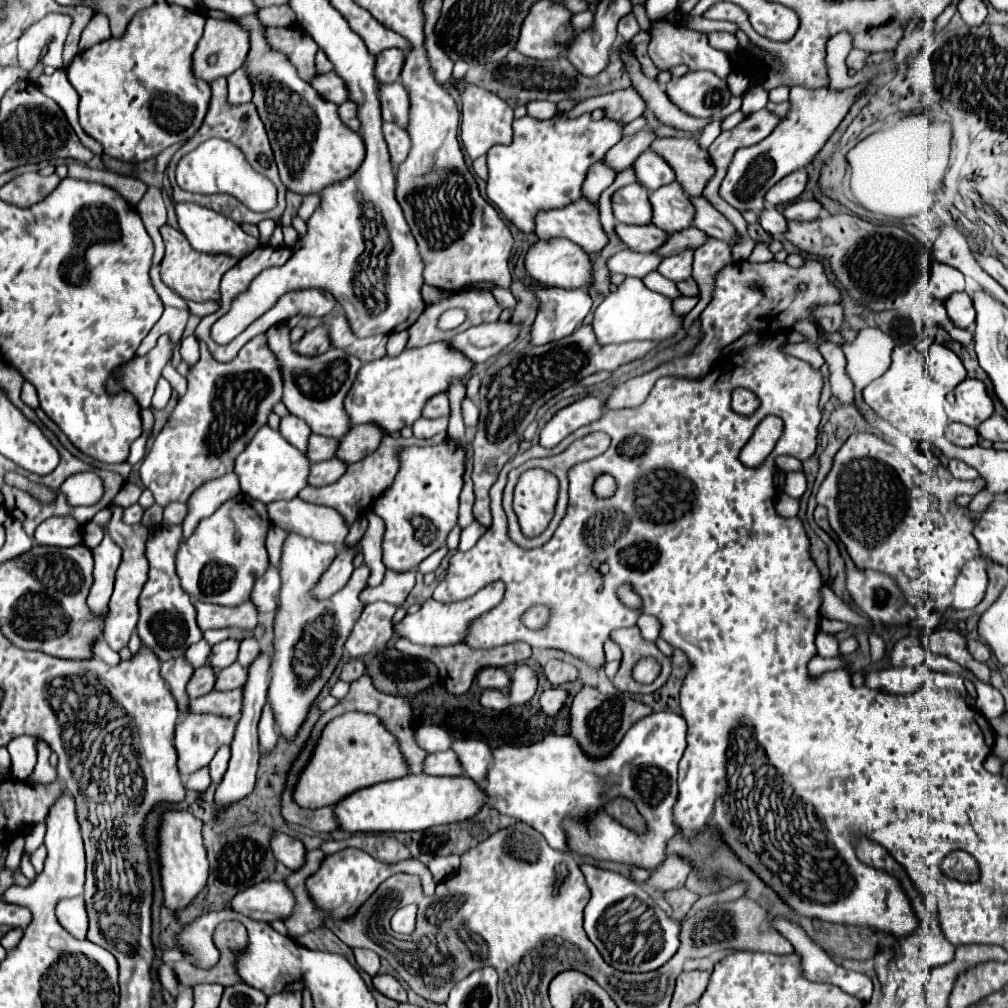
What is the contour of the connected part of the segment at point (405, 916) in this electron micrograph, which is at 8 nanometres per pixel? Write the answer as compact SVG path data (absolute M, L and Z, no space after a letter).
M405 906L393 916L393 930L399 934L411 934L415 930L415 906Z

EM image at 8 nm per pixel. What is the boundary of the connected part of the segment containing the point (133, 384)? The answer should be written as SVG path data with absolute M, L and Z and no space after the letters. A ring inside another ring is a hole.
M161 336L159 344L147 356L135 356L131 362L125 362L113 370L115 380L123 390L131 392L140 407L150 406L156 384L163 366L171 358L169 336Z

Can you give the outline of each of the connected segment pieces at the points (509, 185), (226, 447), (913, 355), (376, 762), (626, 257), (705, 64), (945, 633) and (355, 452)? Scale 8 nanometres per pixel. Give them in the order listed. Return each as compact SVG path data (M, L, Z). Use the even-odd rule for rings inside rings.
M589 112L579 118L557 114L557 118L549 120L531 116L513 120L513 142L501 146L495 144L495 148L487 152L489 200L523 234L533 234L535 216L539 212L565 208L583 196L581 186L589 166L601 160L623 138L623 128L625 122L611 118L593 120Z
M265 334L251 338L239 356L225 364L217 362L201 342L201 358L189 368L187 392L141 464L141 480L153 492L155 502L163 508L171 502L185 504L209 480L231 474L239 452L267 424L273 406L281 400L283 374Z
M899 344L893 348L893 362L891 362L891 368L875 378L871 384L867 384L867 388L863 388L863 400L887 422L891 422L895 428L899 428L901 432L905 432L907 436L911 438L917 438L917 440L927 440L931 444L935 444L937 448L943 450L943 444L949 444L947 436L945 436L945 430L947 430L947 424L951 422L945 412L943 412L943 404L945 404L945 396L947 396L947 388L943 388L941 384L937 384L935 380L931 380L929 372L927 372L927 366L925 366L925 354L921 354L913 344Z
M347 712L325 726L313 758L303 770L293 796L297 804L303 804L303 808L335 806L347 798L347 794L379 782L403 778L407 774L409 768L399 748L399 740L395 740L395 736L383 728L383 722L375 714Z
M623 250L623 252L617 252L615 256L611 256L607 266L611 272L621 272L625 276L645 278L649 272L657 270L661 260L663 258L655 256L655 252L653 254L639 254L635 250Z
M663 21L651 22L649 32L653 38L651 38L651 44L648 45L648 55L651 56L653 64L659 70L669 70L681 62L689 70L711 70L713 74L717 74L722 79L726 79L733 70L728 56L711 48L705 34L691 30L687 26ZM665 54L667 54L667 58L673 58L673 60L667 60Z
M935 630L935 632L931 632L931 634L925 636L925 646L933 654L947 656L947 658L959 662L961 666L969 668L979 680L989 682L989 668L987 668L987 664L977 662L967 652L967 638L961 636L959 632L953 632L953 630Z
M377 424L353 426L351 432L341 438L341 444L339 444L339 450L335 456L347 464L353 464L353 462L365 458L367 454L371 454L379 446L379 438L383 438L385 434L387 432L383 428L379 428Z

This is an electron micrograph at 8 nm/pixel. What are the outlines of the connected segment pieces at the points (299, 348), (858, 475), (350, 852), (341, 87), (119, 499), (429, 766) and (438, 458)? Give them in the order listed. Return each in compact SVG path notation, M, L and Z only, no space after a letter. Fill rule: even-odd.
M323 326L307 332L297 344L295 344L295 352L299 352L301 356L319 356L323 352L327 352L331 348L331 340L327 340L327 330Z
M857 432L857 434L851 434L851 438L845 442L845 448L841 448L835 454L833 468L817 492L817 502L825 504L829 512L831 528L847 546L849 556L859 568L863 570L869 568L869 570L879 570L879 572L889 574L897 582L897 586L905 592L905 598L911 606L921 606L925 604L925 600L931 598L935 608L947 620L957 622L957 620L967 620L971 612L951 608L953 582L965 562L983 558L983 554L979 552L979 542L973 536L977 516L967 506L959 506L955 498L959 494L965 494L963 490L981 490L981 488L983 488L981 478L957 480L933 456L925 456L925 454L907 456L899 448L887 444L875 434ZM955 518L957 518L957 540L953 540Z
M345 848L341 852L335 852L335 854L327 856L323 860L319 872L315 872L307 880L307 890L313 896L313 900L317 902L317 906L331 910L333 916L337 916L337 918L347 918L359 908L359 904L363 904L371 896L371 892L377 890L377 886L383 880L387 880L387 876L393 876L393 874L399 874L399 872L419 876L421 884L425 886L427 896L431 896L435 892L435 882L431 878L431 872L419 860L407 858L407 860L395 862L395 864L385 864L385 862L379 862L379 860L371 858L367 852L357 850L357 848Z
M335 72L317 76L311 84L325 100L331 100L335 104L343 104L349 100L349 92L347 92L347 84L341 76L337 76Z
M123 484L119 494L113 498L113 504L119 504L119 506L123 504L123 508L127 508L127 506L131 506L131 504L135 504L139 500L141 492L143 490L137 484Z
M451 750L435 752L435 754L427 756L427 760L425 760L425 774L431 774L431 776L461 776L463 766L459 764L459 758L455 756L455 752L451 752Z
M447 438L437 446L405 448L399 452L399 460L401 468L395 482L379 496L379 500L375 500L373 510L385 520L383 564L395 572L409 572L429 554L439 550L451 528L457 524L465 452L455 440Z

